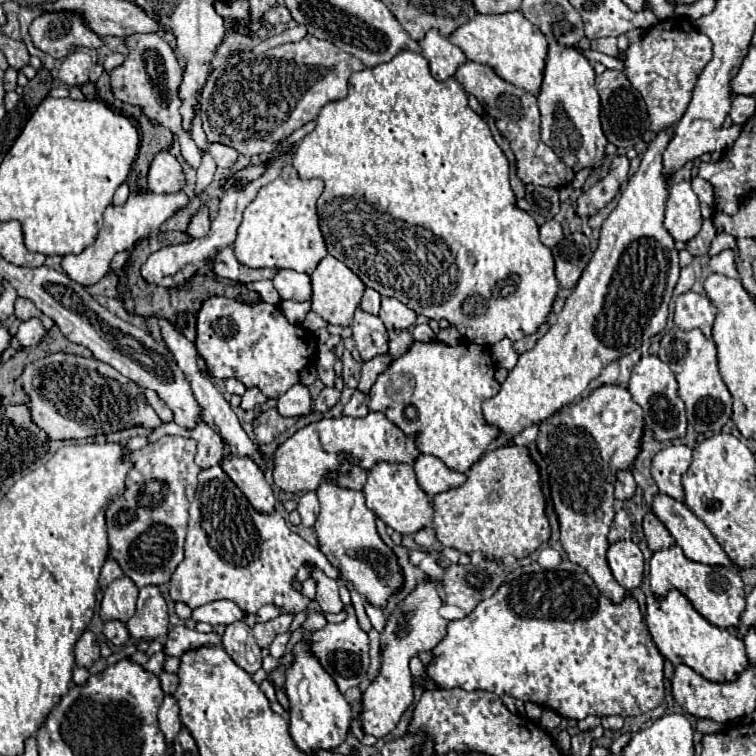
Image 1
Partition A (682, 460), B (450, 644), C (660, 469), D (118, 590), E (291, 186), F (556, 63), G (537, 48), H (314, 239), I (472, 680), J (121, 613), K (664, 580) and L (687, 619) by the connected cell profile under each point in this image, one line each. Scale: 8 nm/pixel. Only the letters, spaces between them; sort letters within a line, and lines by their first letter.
A C
B I
D J
E H
F
G
K
L

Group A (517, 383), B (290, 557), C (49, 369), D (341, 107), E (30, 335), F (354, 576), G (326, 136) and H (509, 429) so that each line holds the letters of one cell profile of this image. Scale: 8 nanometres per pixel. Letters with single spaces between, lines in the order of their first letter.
A H
B
C
D G
E
F

